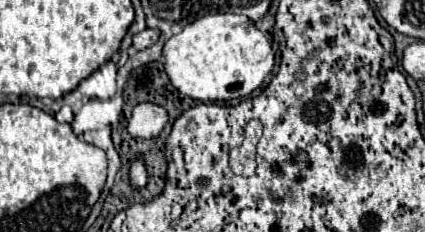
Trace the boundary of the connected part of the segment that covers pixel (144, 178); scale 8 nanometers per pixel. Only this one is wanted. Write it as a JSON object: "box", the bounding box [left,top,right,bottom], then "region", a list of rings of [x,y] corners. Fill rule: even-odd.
{"box":[129,159,149,189],"region":[[[133,159],[129,167],[129,185],[131,189],[143,189],[149,181],[149,169],[141,159]]]}

